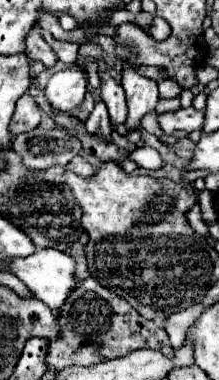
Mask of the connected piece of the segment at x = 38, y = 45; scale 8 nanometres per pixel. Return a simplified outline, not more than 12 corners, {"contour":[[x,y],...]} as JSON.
{"contour":[[38,31],[26,37],[26,51],[30,59],[38,59],[46,69],[58,63],[52,47]]}

